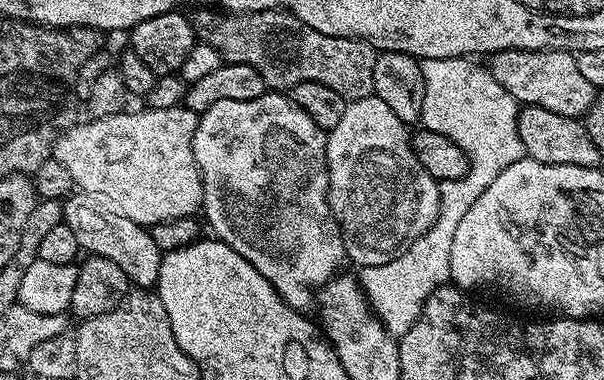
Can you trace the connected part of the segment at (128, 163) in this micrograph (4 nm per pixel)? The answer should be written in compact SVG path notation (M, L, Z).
M180 104L160 110L141 108L132 114L124 112L86 121L80 121L64 132L55 141L53 151L54 161L60 162L69 171L69 176L73 176L76 187L82 193L105 203L117 216L125 216L125 220L133 220L139 226L148 228L174 218L192 217L202 207L203 181L191 147L191 137L195 135L199 123L196 111Z

